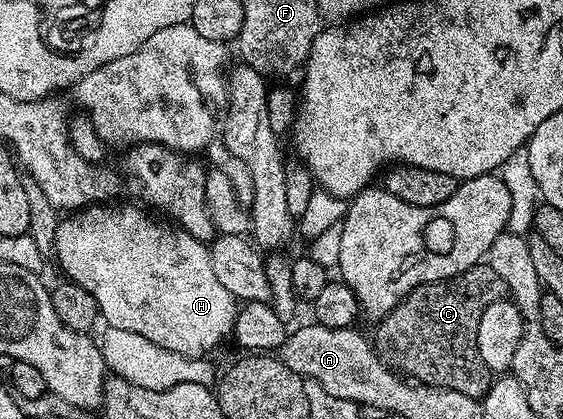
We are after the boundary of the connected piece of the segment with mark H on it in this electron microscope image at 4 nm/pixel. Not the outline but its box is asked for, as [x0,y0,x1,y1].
[55,203,238,359]

